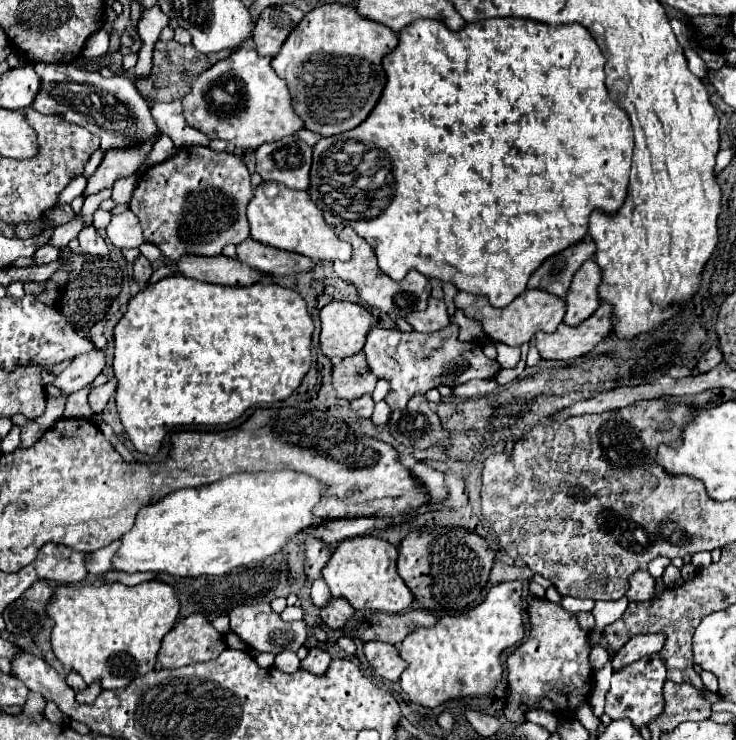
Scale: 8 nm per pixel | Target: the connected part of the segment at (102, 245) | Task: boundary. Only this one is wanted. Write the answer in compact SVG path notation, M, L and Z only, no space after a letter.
M85 227L79 233L79 243L87 255L107 255L107 243L95 227Z

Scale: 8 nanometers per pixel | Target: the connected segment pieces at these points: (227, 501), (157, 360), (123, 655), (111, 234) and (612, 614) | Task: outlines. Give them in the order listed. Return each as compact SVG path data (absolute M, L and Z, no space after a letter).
M275 471L275 473L237 473L225 477L207 487L179 489L159 499L157 503L145 505L135 519L129 533L121 537L121 547L113 557L113 569L123 573L157 571L177 577L201 577L201 575L223 575L243 565L255 565L275 555L289 539L301 533L313 523L311 509L321 497L321 485L317 479L297 471Z
M183 275L161 279L159 283L151 285L145 291L139 291L131 301L129 309L123 315L123 319L117 323L115 331L115 359L113 359L113 371L117 377L117 411L119 419L135 445L137 451L145 455L157 455L165 435L173 427L181 425L225 425L235 419L239 419L247 409L255 407L269 407L277 401L285 401L303 381L307 371L311 369L311 335L313 335L313 319L307 313L307 305L303 297L287 287L281 285L261 285L255 283L251 287L225 287L225 285L213 285L213 283L201 283L197 279L189 279Z
M145 581L135 587L113 585L61 585L47 605L55 621L51 645L57 659L77 671L87 685L99 681L103 689L127 687L133 679L155 669L161 641L179 615L179 597L163 581Z
M125 211L121 215L113 215L113 219L107 227L107 237L119 249L139 247L143 243L139 219L131 211Z
M621 597L617 601L597 601L595 609L593 609L593 617L595 617L595 629L599 633L603 633L603 627L607 627L609 623L615 623L627 609L627 597Z

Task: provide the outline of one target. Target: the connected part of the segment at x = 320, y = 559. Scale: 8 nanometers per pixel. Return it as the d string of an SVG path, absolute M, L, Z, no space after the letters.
M307 537L305 547L307 547L307 551L305 551L307 553L305 573L307 573L307 581L313 583L315 579L321 577L321 569L329 561L329 551L327 551L327 545L323 541L313 539L313 537Z

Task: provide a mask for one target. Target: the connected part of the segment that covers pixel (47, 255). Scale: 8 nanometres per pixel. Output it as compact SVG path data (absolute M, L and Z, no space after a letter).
M45 245L40 250L37 250L33 258L35 259L35 265L44 265L55 261L59 257L60 250L51 245Z

